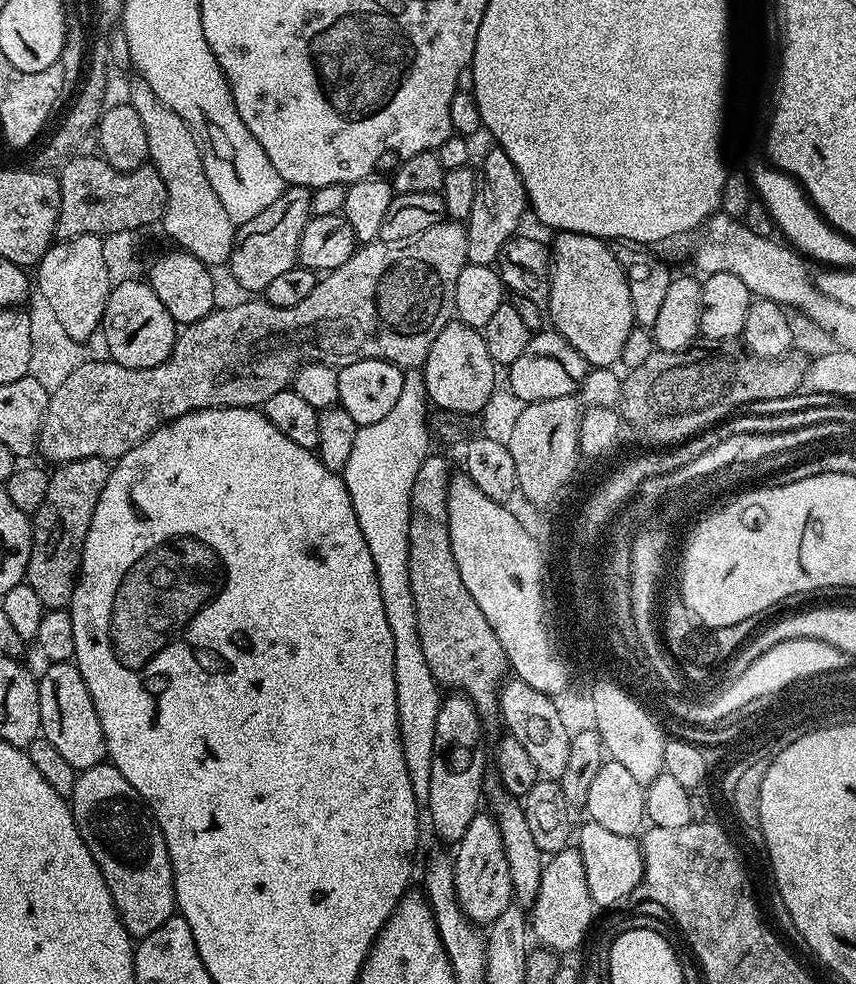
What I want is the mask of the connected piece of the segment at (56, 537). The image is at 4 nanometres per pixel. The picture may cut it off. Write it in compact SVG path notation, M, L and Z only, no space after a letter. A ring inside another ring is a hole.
M97 456L78 458L59 465L55 471L48 478L46 499L31 517L32 549L26 577L26 583L34 588L34 593L48 610L67 609L72 603L86 534L90 530L98 498L108 481L110 464Z

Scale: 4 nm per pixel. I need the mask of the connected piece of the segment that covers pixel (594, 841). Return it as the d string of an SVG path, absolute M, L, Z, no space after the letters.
M584 822L578 828L578 847L582 856L582 866L586 874L586 886L590 886L590 898L597 909L604 910L619 900L628 900L632 891L640 885L644 873L644 855L640 852L640 841L636 836L623 836L598 826Z

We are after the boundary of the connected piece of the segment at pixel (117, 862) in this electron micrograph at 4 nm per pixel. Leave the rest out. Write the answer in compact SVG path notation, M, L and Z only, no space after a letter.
M111 762L85 768L74 782L70 807L78 826L78 834L82 834L82 842L86 842L94 862L98 862L98 870L102 870L102 878L106 878L106 886L129 936L142 938L158 930L162 922L172 917L176 908L176 891L172 888L172 863L160 827L153 820L151 812L134 790L134 786L130 786L126 778L122 778L120 771Z

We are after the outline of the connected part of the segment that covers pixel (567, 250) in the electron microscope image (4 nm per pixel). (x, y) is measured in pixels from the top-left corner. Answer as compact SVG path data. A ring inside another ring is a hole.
M556 232L554 238L556 238L556 241L551 241L550 244L550 290L548 291L548 302L546 305L547 319L557 334L562 338L566 338L566 342L570 342L570 346L574 346L574 350L578 350L578 354L582 354L582 358L589 366L592 368L612 368L619 361L626 338L629 337L632 328L636 324L634 306L630 302L630 286L628 285L626 274L618 262L615 251L601 237L591 236L590 234L578 234L577 232Z

